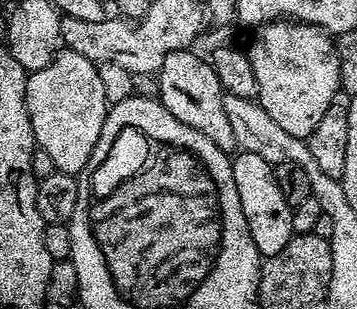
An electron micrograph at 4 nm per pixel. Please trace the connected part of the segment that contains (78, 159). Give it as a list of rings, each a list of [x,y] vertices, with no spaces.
[[[62,50],[50,66],[42,66],[42,70],[31,73],[26,82],[26,110],[36,147],[50,154],[50,162],[54,162],[57,172],[78,174],[86,162],[90,162],[109,107],[96,65],[90,58],[82,58],[82,54]]]

